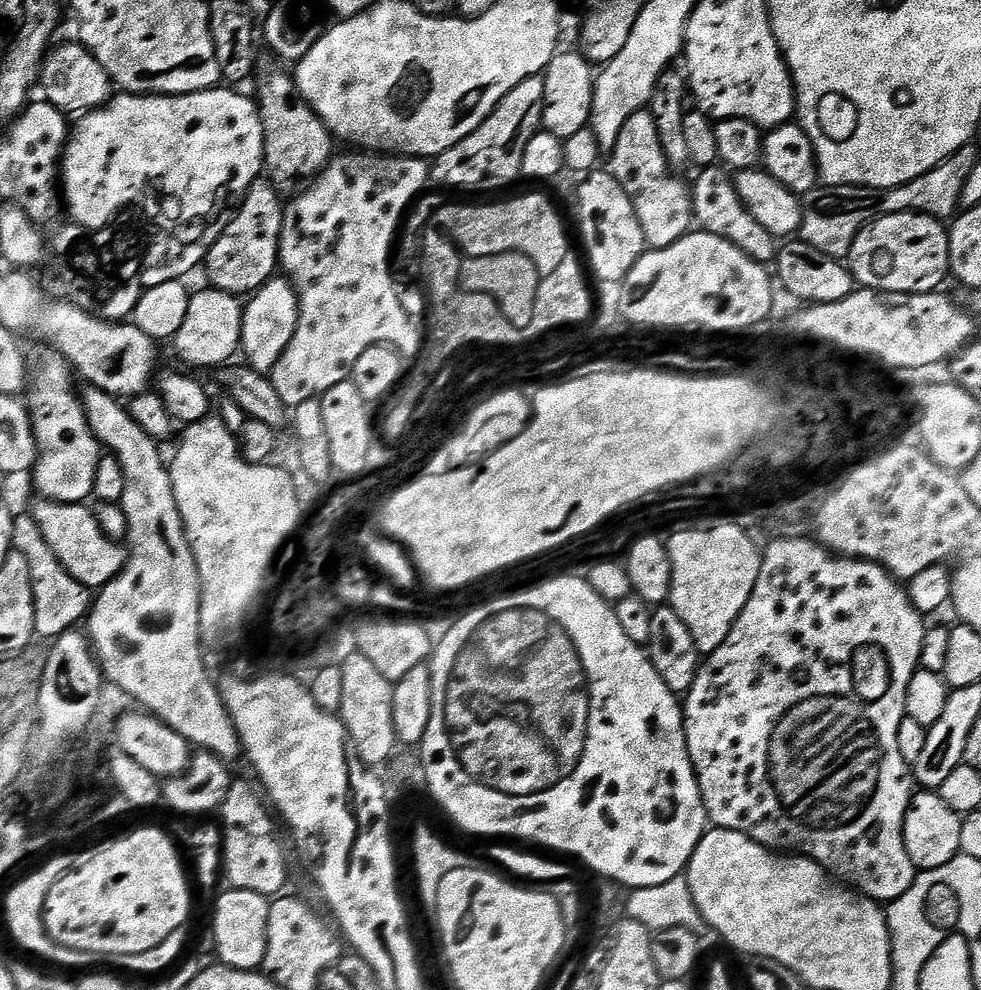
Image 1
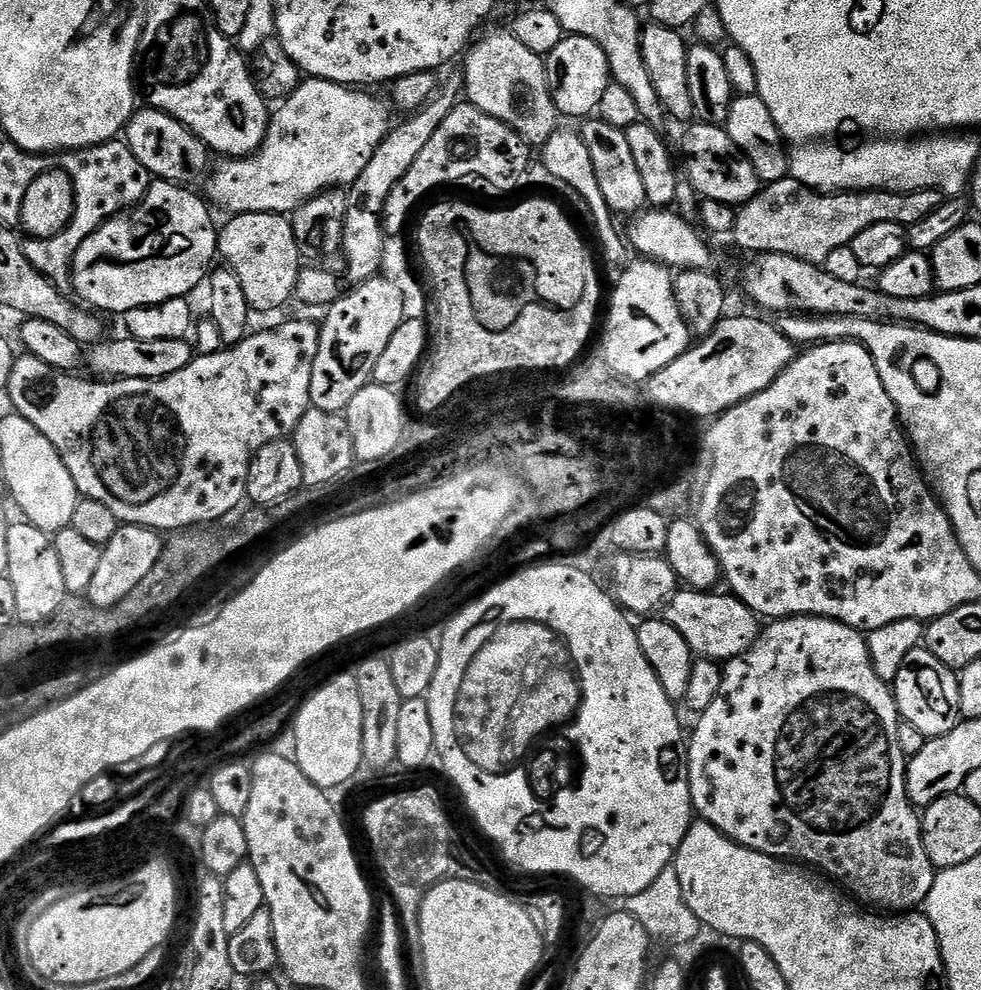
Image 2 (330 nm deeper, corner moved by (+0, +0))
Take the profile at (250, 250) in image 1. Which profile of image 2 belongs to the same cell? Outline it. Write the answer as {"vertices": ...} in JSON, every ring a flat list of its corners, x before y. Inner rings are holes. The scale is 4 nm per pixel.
{"vertices":[[241,212,218,232,218,256,238,278,251,311,272,312,296,294,302,257,294,238,291,219,279,212]]}

